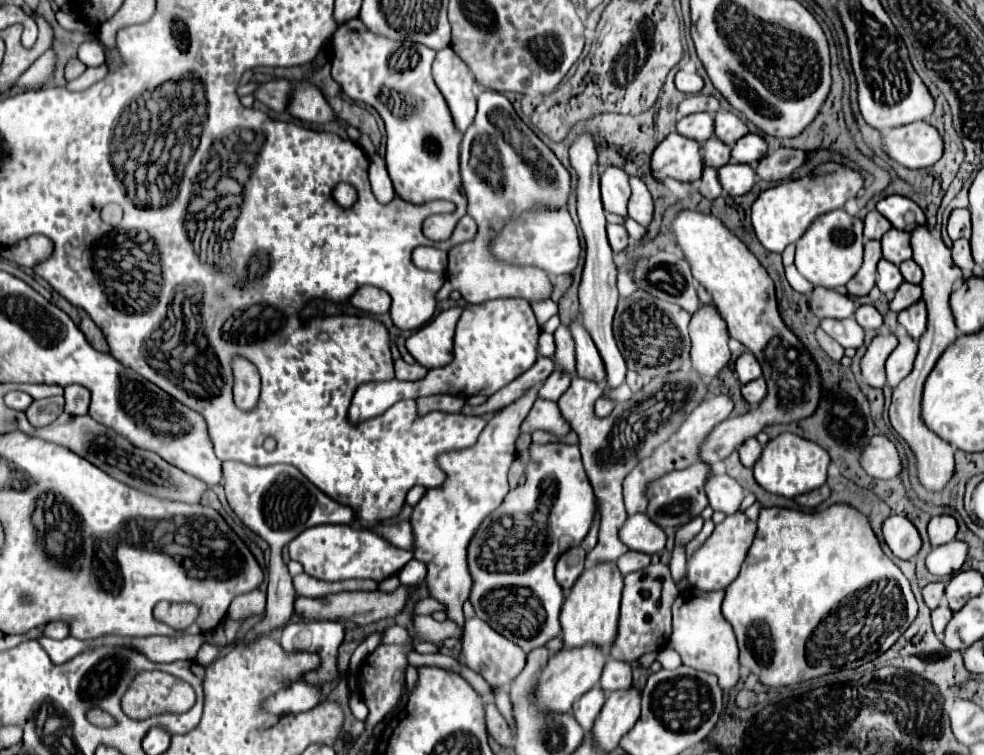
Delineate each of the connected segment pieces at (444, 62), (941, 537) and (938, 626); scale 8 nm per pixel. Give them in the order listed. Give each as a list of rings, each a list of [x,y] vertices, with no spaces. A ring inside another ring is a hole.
[[[450,47],[438,51],[432,65],[432,75],[434,83],[438,85],[440,93],[448,103],[456,129],[460,133],[466,133],[476,115],[474,75],[468,71],[466,63],[462,63]]]
[[[942,515],[942,517],[932,517],[928,523],[928,537],[930,537],[930,545],[938,547],[942,543],[948,543],[954,539],[958,531],[958,525],[954,521],[954,517]]]
[[[942,603],[940,607],[936,607],[934,611],[932,611],[932,627],[934,627],[934,633],[936,633],[936,637],[942,637],[942,633],[944,633],[944,627],[948,625],[948,619],[952,619],[952,611],[948,609],[948,605],[946,603]]]

